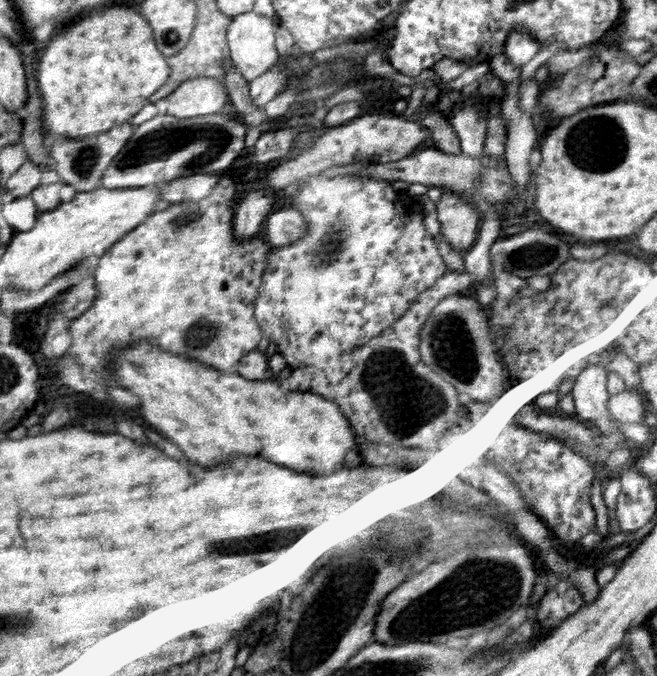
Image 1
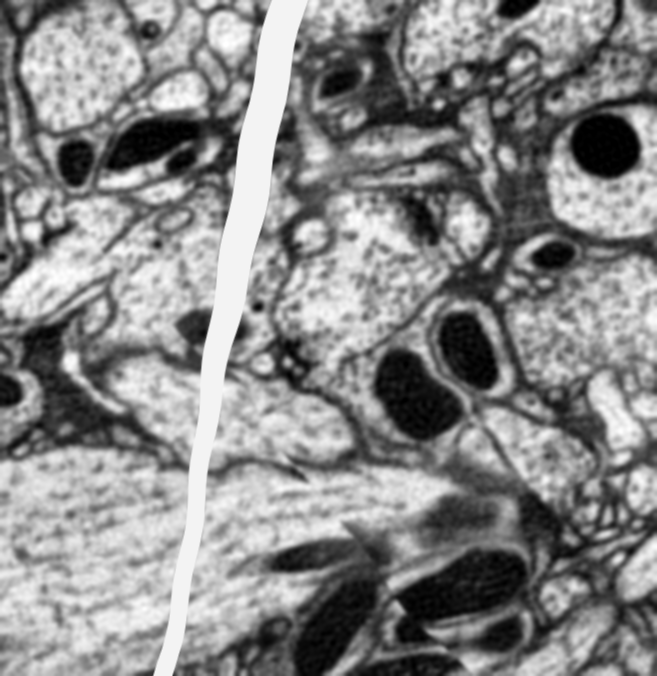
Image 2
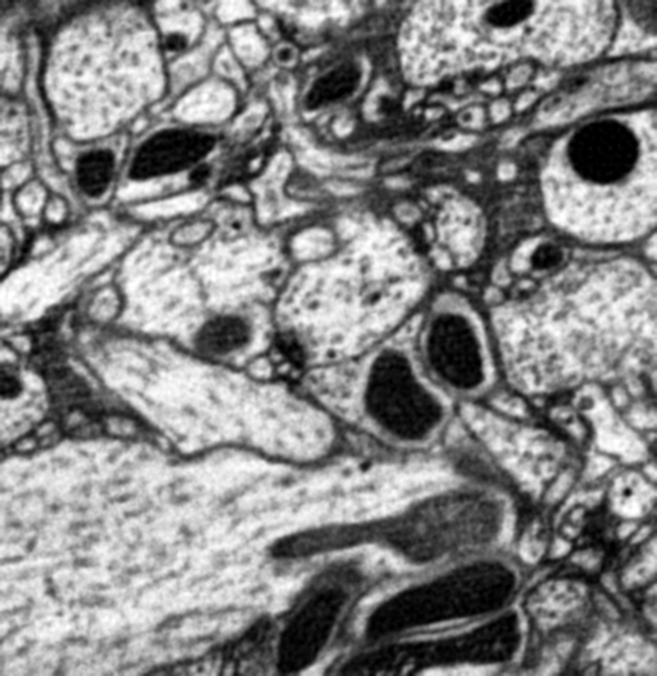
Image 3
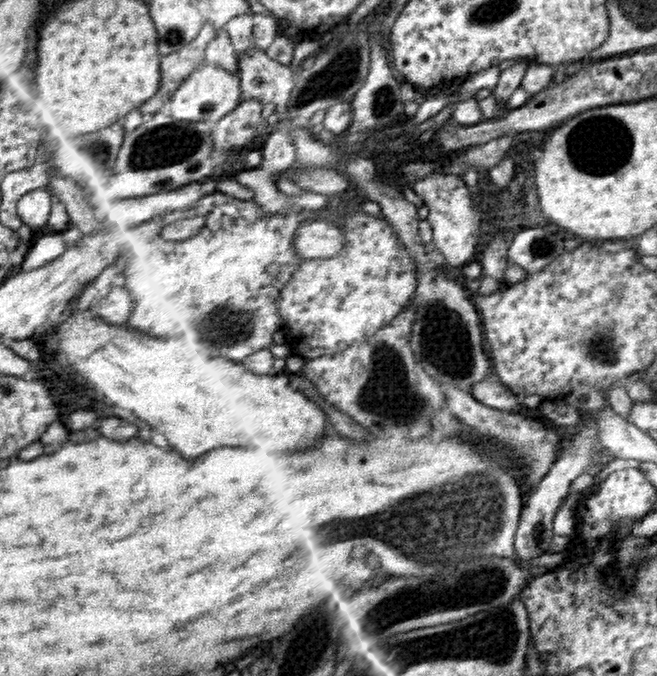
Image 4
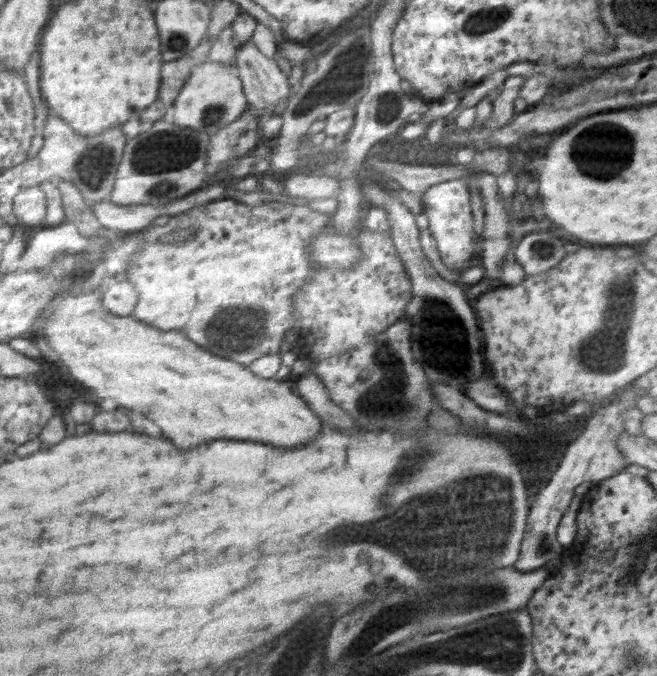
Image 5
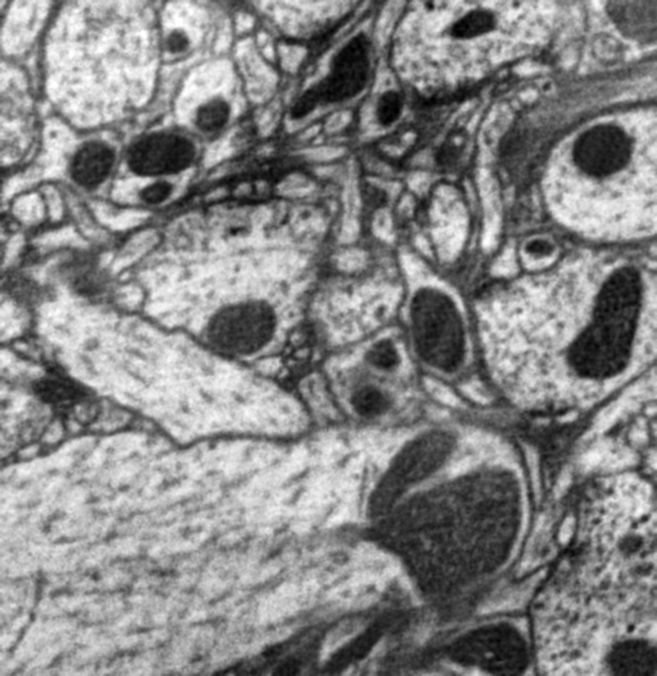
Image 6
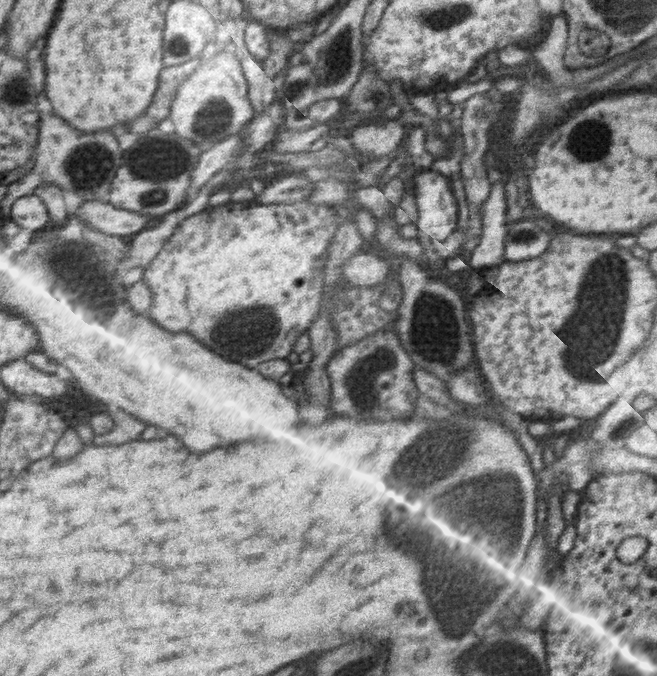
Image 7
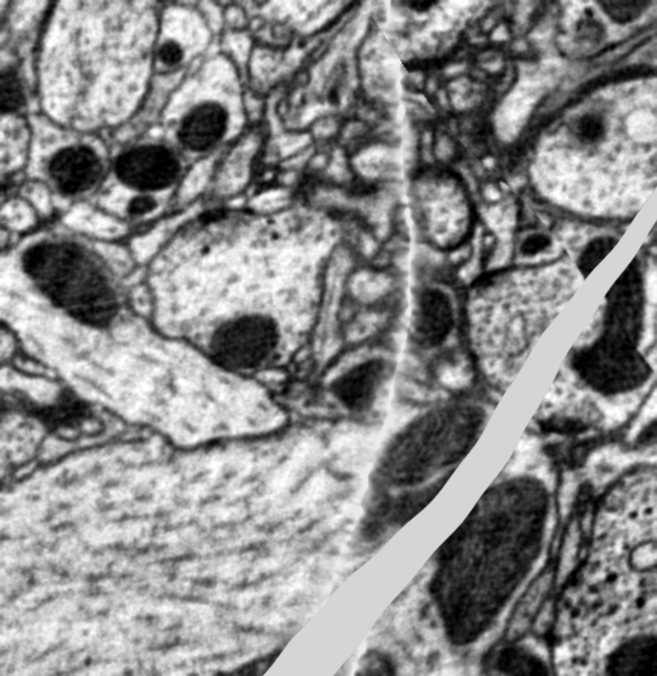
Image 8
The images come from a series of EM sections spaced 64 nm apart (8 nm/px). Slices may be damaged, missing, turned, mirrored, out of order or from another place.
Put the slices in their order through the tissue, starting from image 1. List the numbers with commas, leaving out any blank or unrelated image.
1, 2, 3, 4, 5, 6, 7, 8

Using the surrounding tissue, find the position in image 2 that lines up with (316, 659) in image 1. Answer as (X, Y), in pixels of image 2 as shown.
(326, 657)

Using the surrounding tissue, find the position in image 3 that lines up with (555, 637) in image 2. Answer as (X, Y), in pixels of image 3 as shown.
(545, 641)

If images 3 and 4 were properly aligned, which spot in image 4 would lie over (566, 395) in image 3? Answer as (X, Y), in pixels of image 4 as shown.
(562, 390)

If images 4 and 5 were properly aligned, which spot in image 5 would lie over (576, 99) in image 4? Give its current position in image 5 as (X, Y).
(580, 104)

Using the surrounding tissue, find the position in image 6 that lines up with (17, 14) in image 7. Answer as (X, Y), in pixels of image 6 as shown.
(15, 11)

